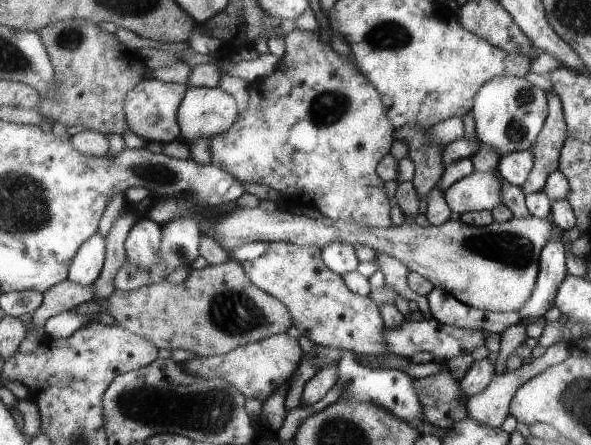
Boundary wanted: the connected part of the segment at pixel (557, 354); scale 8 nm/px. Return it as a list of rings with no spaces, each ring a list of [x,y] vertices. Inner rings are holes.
[[[561,340],[549,346],[542,356],[533,359],[532,362],[523,364],[516,370],[505,371],[501,375],[496,375],[491,385],[487,387],[482,394],[475,394],[468,399],[469,417],[483,425],[488,425],[495,429],[500,428],[501,425],[505,423],[507,415],[511,414],[510,403],[517,393],[517,389],[519,389],[525,381],[529,381],[533,375],[536,376],[538,373],[545,371],[548,367],[563,361],[566,357],[569,357],[569,345],[565,340]]]

